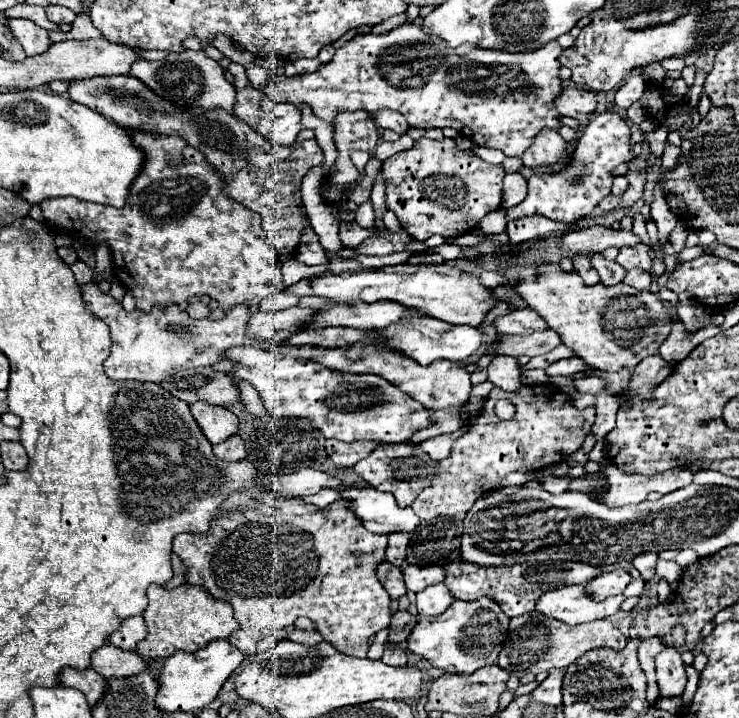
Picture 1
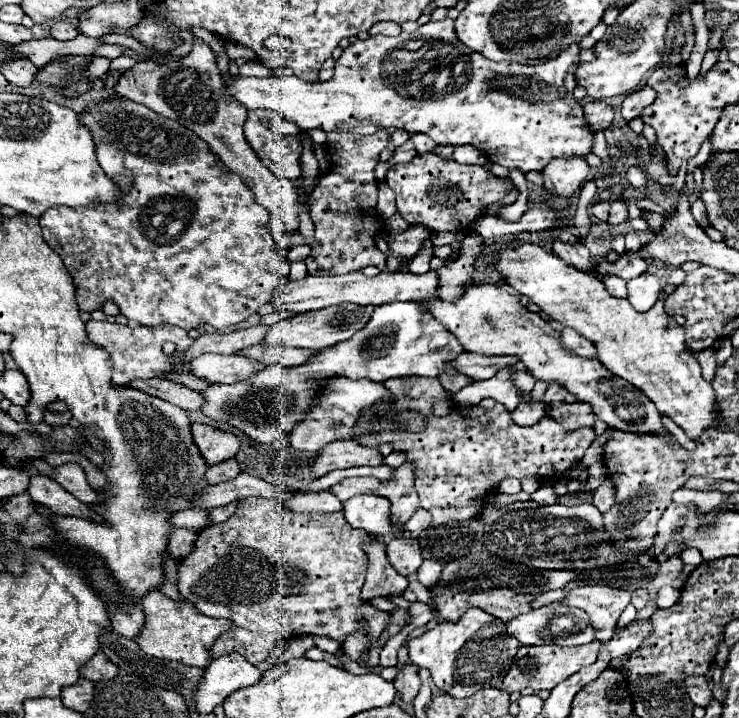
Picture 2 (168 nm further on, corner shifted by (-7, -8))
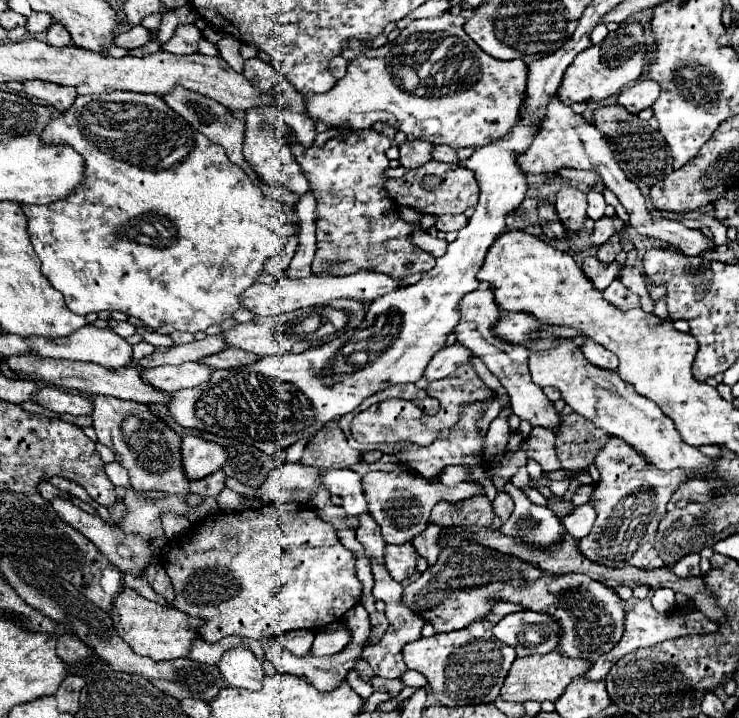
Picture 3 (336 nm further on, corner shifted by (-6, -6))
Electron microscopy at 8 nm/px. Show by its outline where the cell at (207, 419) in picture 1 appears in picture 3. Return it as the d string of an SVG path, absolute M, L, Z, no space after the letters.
M183 436L183 466L189 480L197 480L219 470L227 460L227 450L199 436Z

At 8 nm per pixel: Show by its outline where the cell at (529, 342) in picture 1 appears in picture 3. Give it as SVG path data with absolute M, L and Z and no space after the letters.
M453 344L453 346L447 346L443 348L439 354L433 356L433 360L429 362L427 370L425 370L425 378L429 382L433 380L439 380L439 378L447 378L451 376L459 366L471 362L473 356L471 356L471 350L461 346L461 344Z

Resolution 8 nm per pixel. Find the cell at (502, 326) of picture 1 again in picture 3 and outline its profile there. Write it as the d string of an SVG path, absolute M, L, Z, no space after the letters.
M585 338L585 340L583 340L581 352L583 352L585 358L587 358L591 364L595 364L595 366L601 366L601 368L607 368L607 370L615 370L615 368L617 368L617 358L615 358L607 348L603 348L601 344L597 344L597 342L591 340L591 338Z

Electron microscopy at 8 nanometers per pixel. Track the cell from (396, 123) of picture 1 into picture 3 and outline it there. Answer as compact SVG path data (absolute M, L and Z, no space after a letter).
M433 146L433 158L443 160L443 162L457 162L455 150L451 150L447 146Z

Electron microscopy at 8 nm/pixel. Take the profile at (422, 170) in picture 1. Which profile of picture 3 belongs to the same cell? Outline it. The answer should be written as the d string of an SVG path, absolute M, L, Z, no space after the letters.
M429 160L419 168L407 170L403 178L387 178L385 190L397 204L409 206L419 214L431 214L435 218L445 214L461 214L463 210L475 206L479 200L479 182L469 168L437 160Z

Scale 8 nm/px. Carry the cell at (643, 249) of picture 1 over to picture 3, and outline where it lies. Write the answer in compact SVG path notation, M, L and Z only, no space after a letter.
M587 256L581 268L583 268L583 272L589 276L589 280L593 282L593 286L595 286L597 290L605 290L605 288L619 276L619 272L623 270L623 266L621 266L619 262L605 264L605 262L597 260L595 256Z

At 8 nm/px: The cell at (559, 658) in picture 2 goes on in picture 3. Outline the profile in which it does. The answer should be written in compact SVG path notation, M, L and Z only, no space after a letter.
M553 650L549 654L533 654L533 656L517 658L505 678L505 684L501 688L501 698L509 700L509 702L525 702L525 700L555 702L565 692L565 688L571 684L571 680L585 674L589 668L591 668L589 660L569 658L561 650Z

